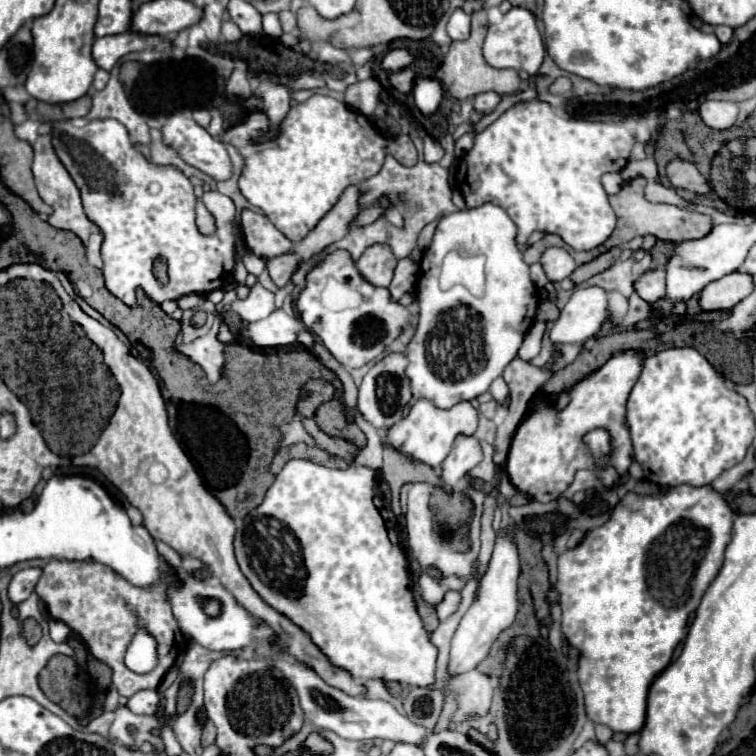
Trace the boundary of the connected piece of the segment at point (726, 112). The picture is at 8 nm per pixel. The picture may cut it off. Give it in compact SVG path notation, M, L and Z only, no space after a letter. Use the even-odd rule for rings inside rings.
M705 101L699 107L699 115L711 129L729 129L737 121L739 107L731 101Z

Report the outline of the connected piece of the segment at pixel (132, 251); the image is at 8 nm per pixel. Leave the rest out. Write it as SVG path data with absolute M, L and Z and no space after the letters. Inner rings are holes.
M93 119L87 121L83 127L71 125L71 121L57 121L51 129L51 141L53 149L59 157L59 161L65 165L67 173L75 181L83 209L87 217L101 229L103 233L103 245L101 245L101 257L103 257L103 275L107 289L121 299L125 305L135 307L137 297L135 289L143 289L145 295L155 301L163 303L167 299L177 301L183 295L207 295L215 289L229 287L233 283L233 267L235 267L235 237L233 237L233 219L235 219L235 205L229 197L221 195L219 191L207 191L203 193L203 203L209 209L209 213L217 221L217 233L211 237L205 237L197 231L195 225L195 203L197 197L193 193L191 181L173 165L155 165L149 161L129 139L127 127L119 123L117 119ZM157 257L163 257L169 265L169 285L159 285L159 281L153 277L153 261Z

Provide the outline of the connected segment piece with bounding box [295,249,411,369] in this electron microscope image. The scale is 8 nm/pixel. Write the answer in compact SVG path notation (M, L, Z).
M331 251L305 279L307 285L295 301L301 321L345 367L363 367L377 359L411 319L409 309L391 299L387 287L375 287L359 273L349 251Z

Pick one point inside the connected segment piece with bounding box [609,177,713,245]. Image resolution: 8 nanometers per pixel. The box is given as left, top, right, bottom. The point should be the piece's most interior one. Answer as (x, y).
(636, 216)

